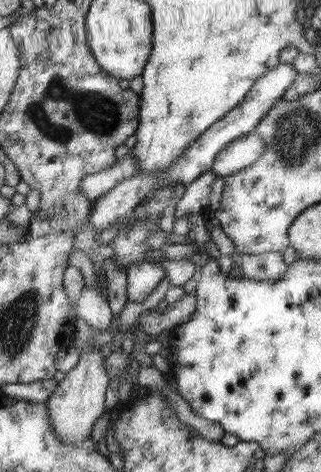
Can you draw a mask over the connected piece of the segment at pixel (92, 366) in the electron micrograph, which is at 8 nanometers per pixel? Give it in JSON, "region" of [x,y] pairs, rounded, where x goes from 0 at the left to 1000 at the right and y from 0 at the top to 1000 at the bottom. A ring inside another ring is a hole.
{"region":[[[268,739],[249,750],[249,763],[227,784],[206,790],[140,850],[140,860],[153,864],[146,886],[165,898],[165,911],[178,924],[190,924],[190,936],[221,945],[221,941],[252,941],[259,932],[283,926],[296,894],[330,873],[327,835],[340,818],[343,797],[327,780],[324,754],[333,739],[283,744]]]}

